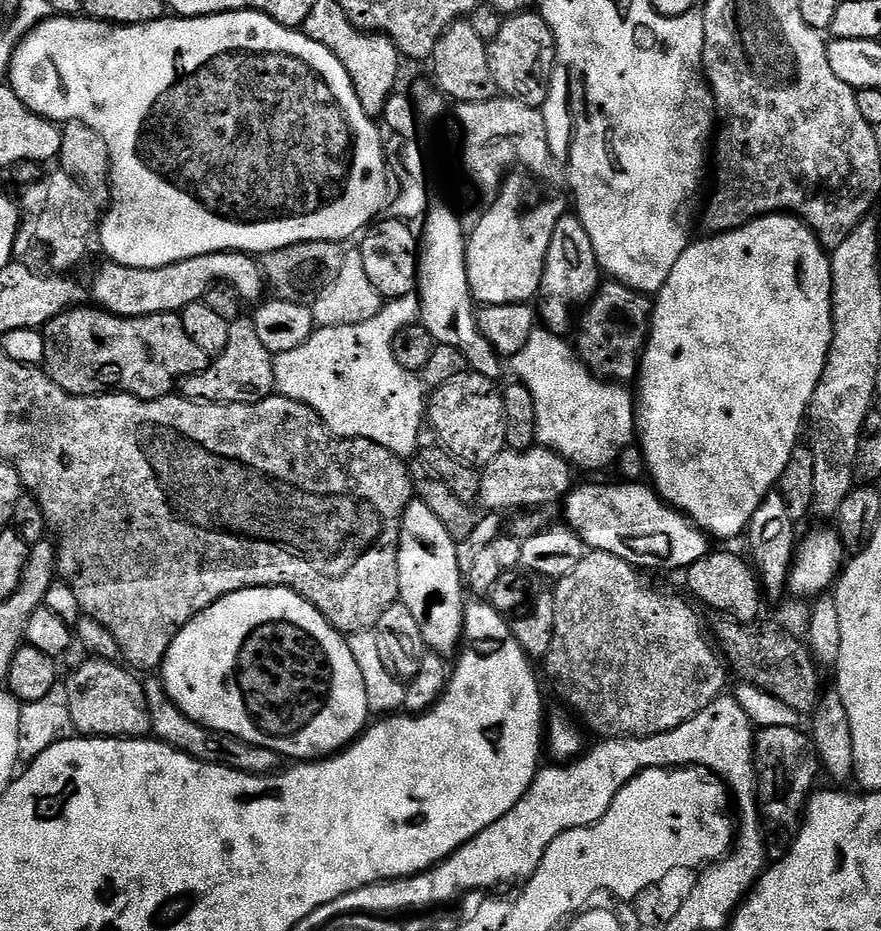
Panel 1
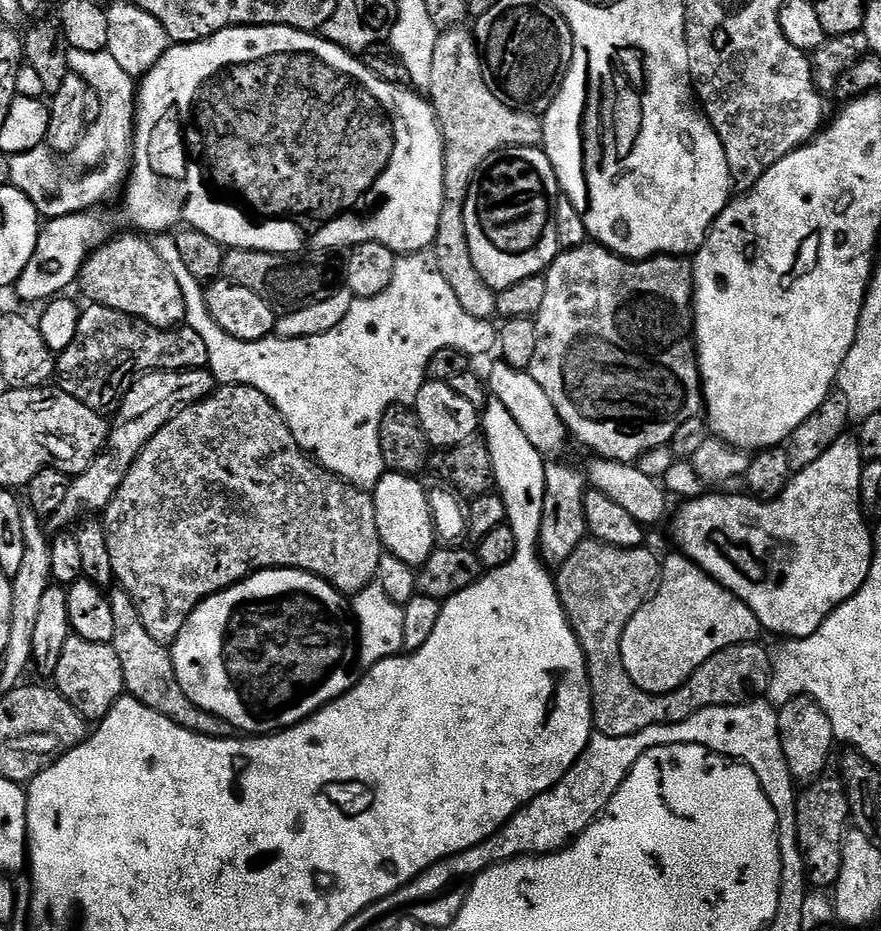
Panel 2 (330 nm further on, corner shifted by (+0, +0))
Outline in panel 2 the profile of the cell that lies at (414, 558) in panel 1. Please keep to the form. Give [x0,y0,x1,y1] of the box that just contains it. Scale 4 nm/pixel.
[374,471,438,566]

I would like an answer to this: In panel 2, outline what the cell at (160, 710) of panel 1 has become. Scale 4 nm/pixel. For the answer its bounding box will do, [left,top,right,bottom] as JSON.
[108,586,234,740]

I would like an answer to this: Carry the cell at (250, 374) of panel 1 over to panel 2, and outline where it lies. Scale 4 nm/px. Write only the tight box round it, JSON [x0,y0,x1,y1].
[50,368,217,530]

